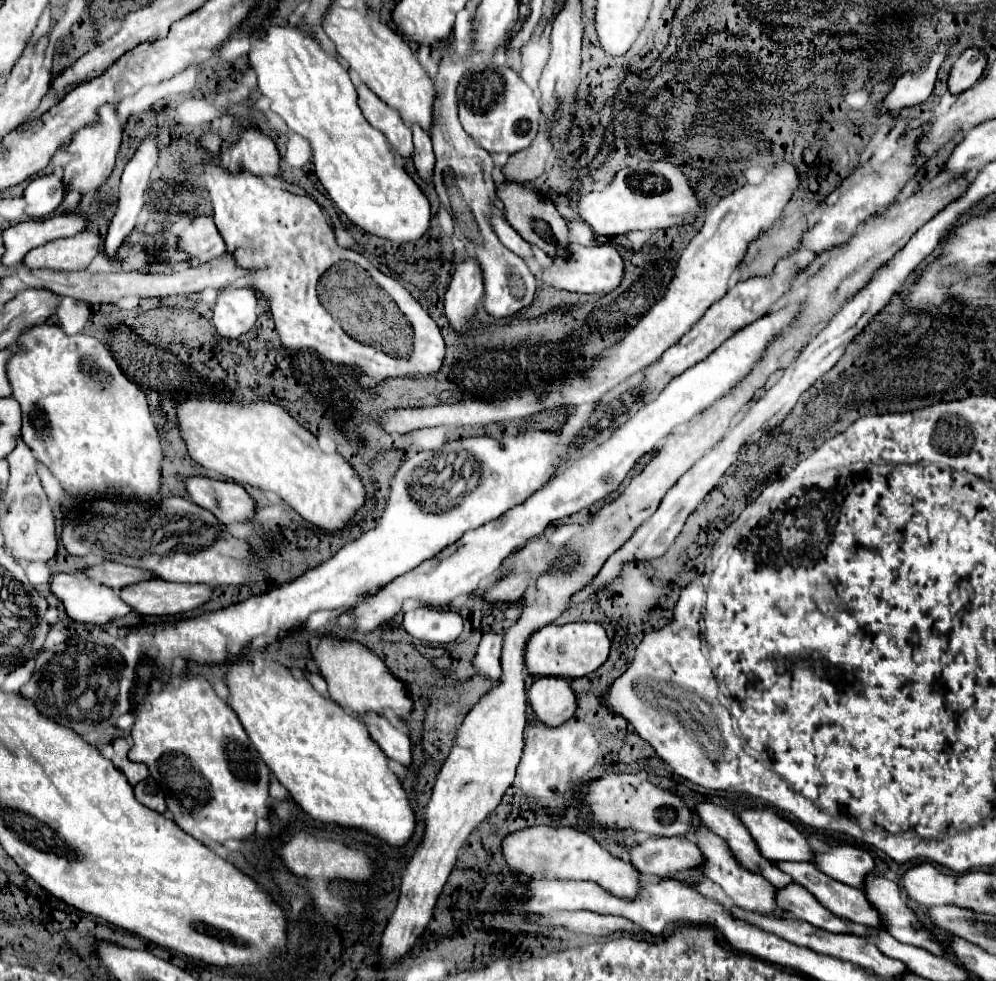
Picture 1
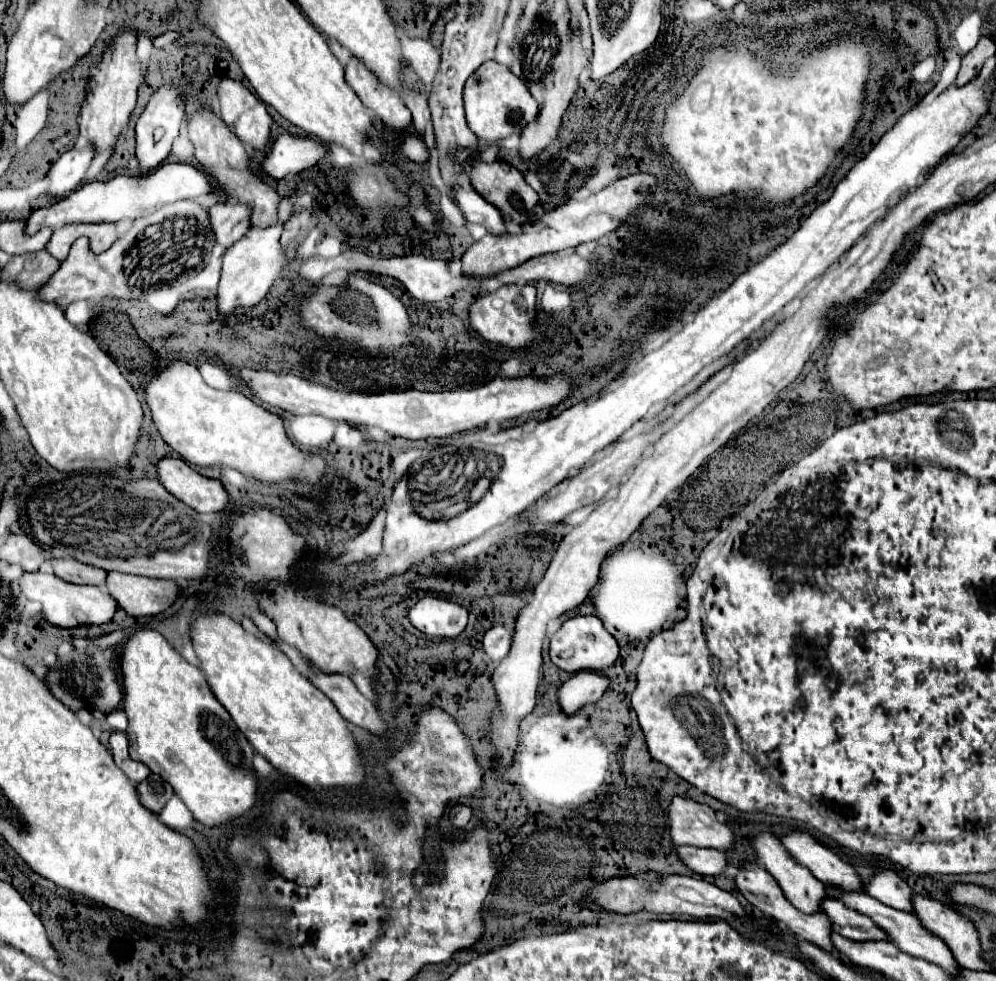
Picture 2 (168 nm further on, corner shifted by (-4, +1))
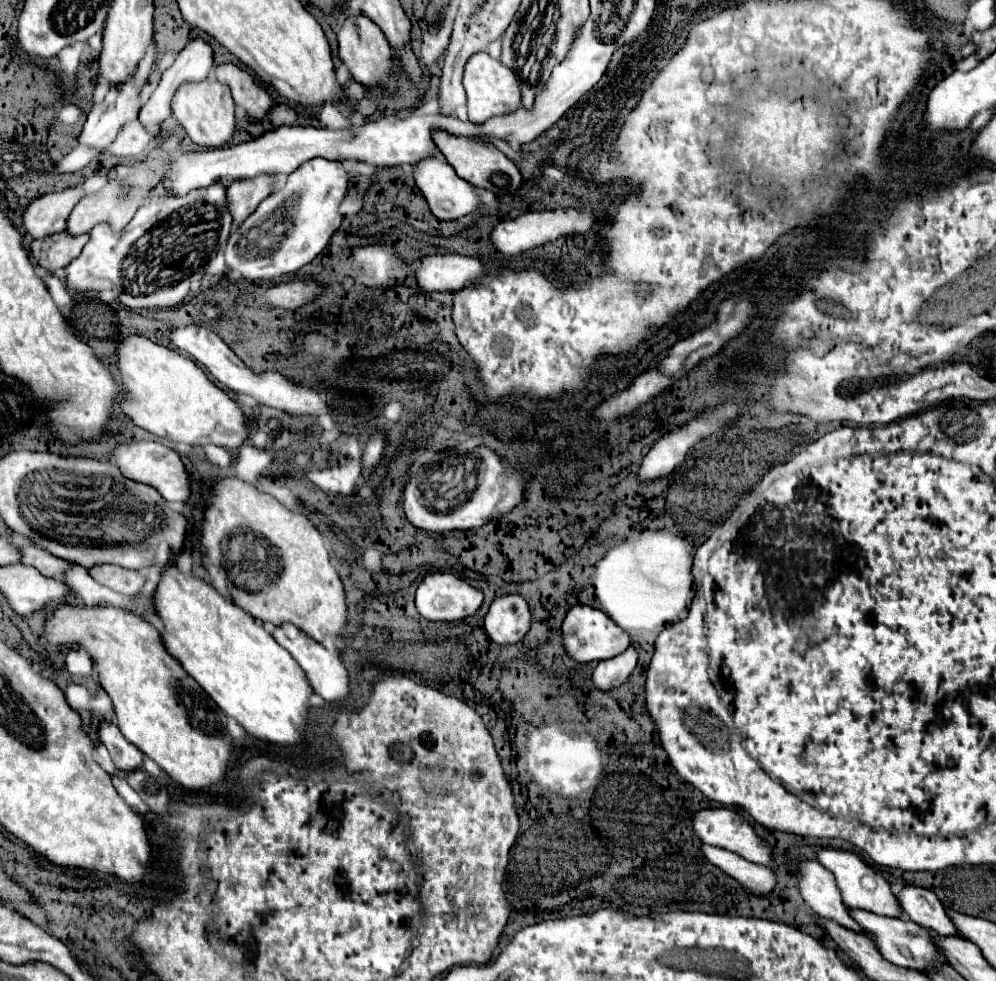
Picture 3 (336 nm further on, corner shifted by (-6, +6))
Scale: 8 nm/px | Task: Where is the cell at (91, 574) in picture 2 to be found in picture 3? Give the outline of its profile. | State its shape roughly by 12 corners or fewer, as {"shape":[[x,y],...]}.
{"shape":[[22,547],[22,563],[62,579],[74,563],[36,547]]}

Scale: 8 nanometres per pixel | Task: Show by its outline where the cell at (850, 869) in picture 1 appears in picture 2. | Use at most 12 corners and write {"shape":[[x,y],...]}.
{"shape":[[894,870],[864,878],[882,904],[912,912],[912,890]]}

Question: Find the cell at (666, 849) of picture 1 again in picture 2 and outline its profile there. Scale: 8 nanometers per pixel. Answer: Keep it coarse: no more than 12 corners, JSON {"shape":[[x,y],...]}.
{"shape":[[678,846],[678,854],[698,874],[722,874],[726,854],[712,848]]}

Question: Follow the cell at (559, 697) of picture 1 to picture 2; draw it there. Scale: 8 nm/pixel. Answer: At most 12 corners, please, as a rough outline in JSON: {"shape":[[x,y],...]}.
{"shape":[[594,670],[574,674],[558,690],[566,714],[598,702],[610,680]]}

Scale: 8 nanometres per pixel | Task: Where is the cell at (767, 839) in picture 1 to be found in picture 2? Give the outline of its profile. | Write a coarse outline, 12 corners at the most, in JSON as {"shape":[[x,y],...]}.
{"shape":[[804,832],[782,838],[828,888],[864,892],[858,872]]}

